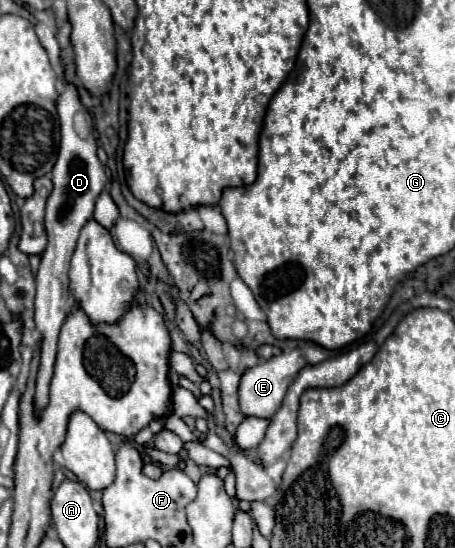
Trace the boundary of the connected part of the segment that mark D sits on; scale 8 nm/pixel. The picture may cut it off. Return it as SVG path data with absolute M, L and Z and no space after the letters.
M63 20L63 26L59 28L57 40L61 44L61 64L63 64L63 84L65 92L59 96L57 112L61 122L61 146L59 156L53 166L53 192L47 200L47 216L45 216L45 228L49 234L47 250L41 256L41 266L37 272L37 298L35 298L35 326L41 336L41 348L39 348L39 370L35 380L35 416L41 414L41 410L49 402L49 382L53 378L53 366L55 366L55 354L57 354L57 340L59 330L67 316L67 300L69 300L69 262L71 254L75 250L75 242L79 238L81 228L91 220L93 206L101 190L107 186L107 174L103 170L103 164L97 158L97 144L91 136L91 116L87 114L85 106L79 102L77 90L71 82L75 76L75 64L73 64L73 50L69 42L71 26L67 20Z

